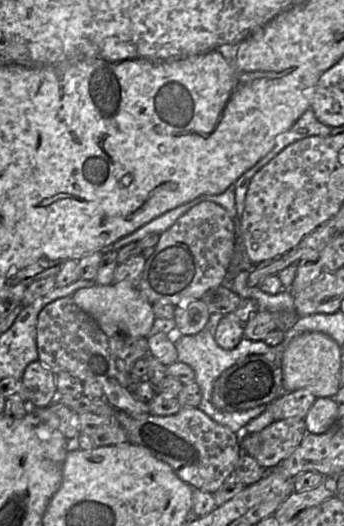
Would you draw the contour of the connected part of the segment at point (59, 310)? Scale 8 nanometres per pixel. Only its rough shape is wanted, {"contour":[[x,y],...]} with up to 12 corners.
{"contour":[[72,296],[39,313],[38,360],[95,379],[113,408],[149,413],[127,389],[147,337],[107,336]]}

